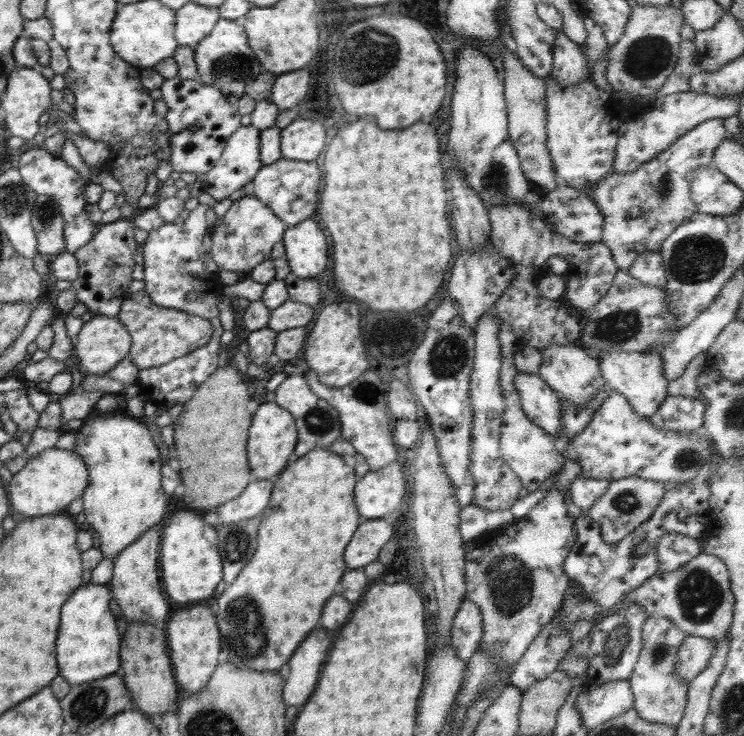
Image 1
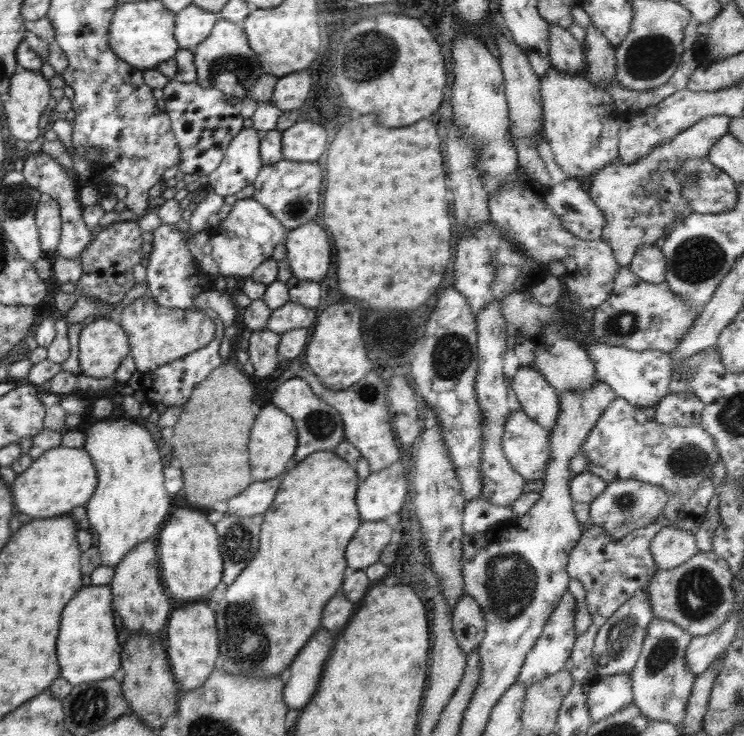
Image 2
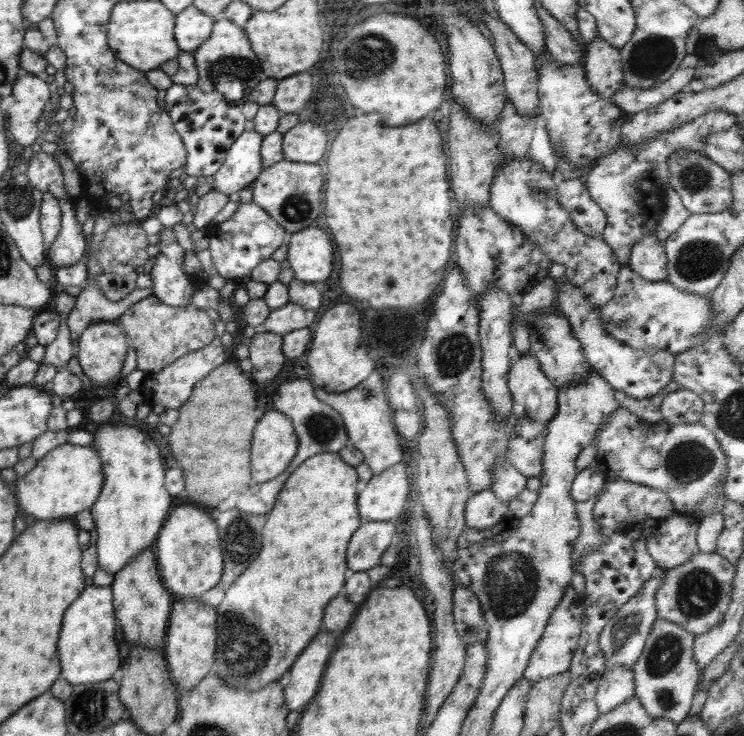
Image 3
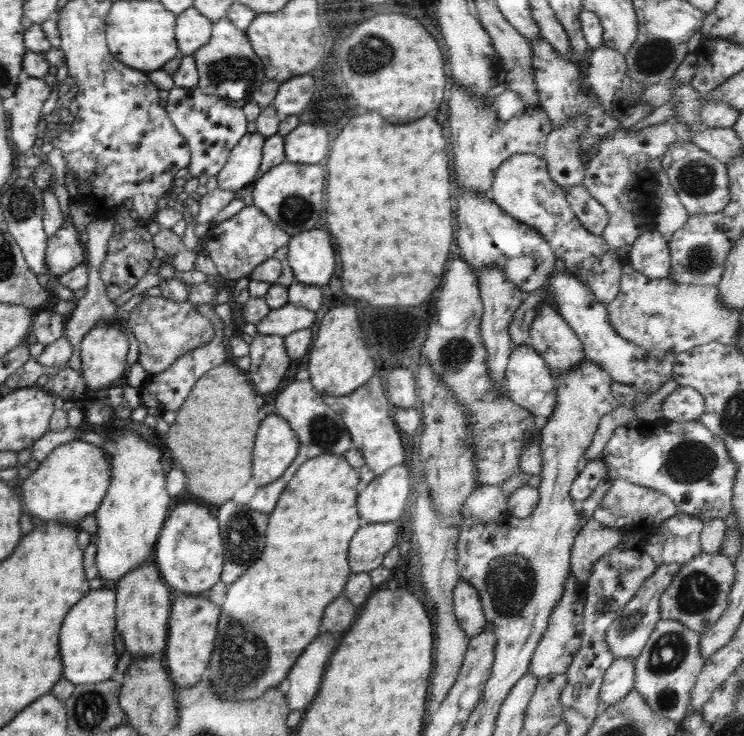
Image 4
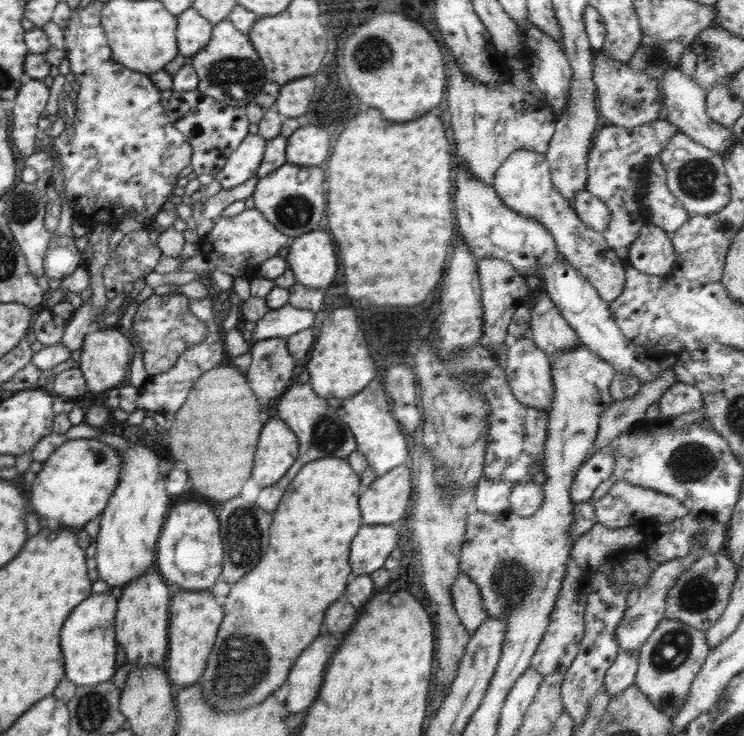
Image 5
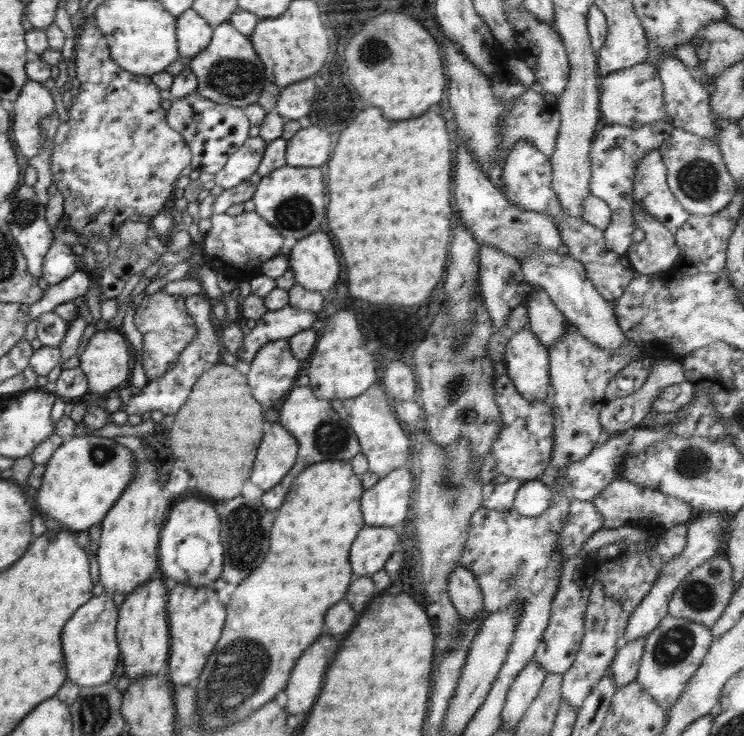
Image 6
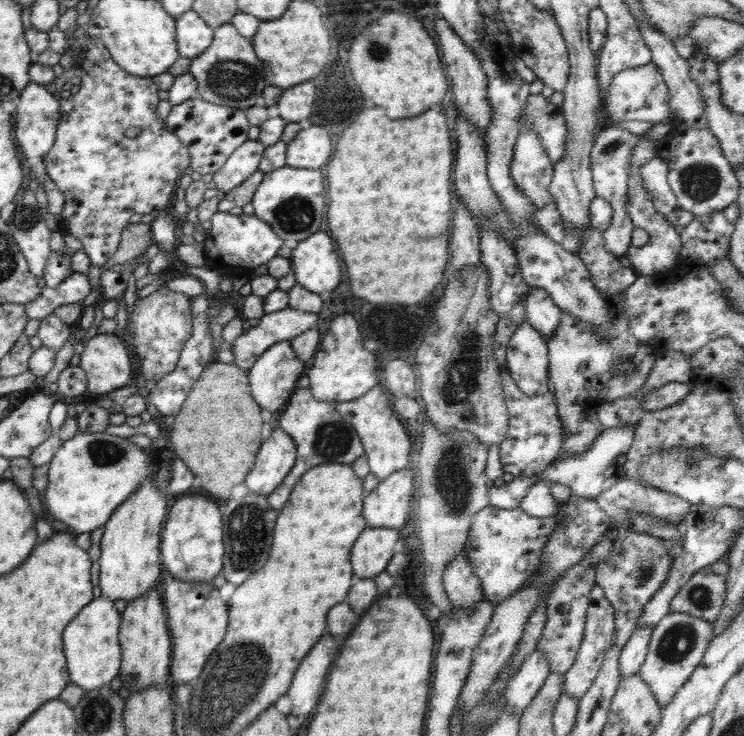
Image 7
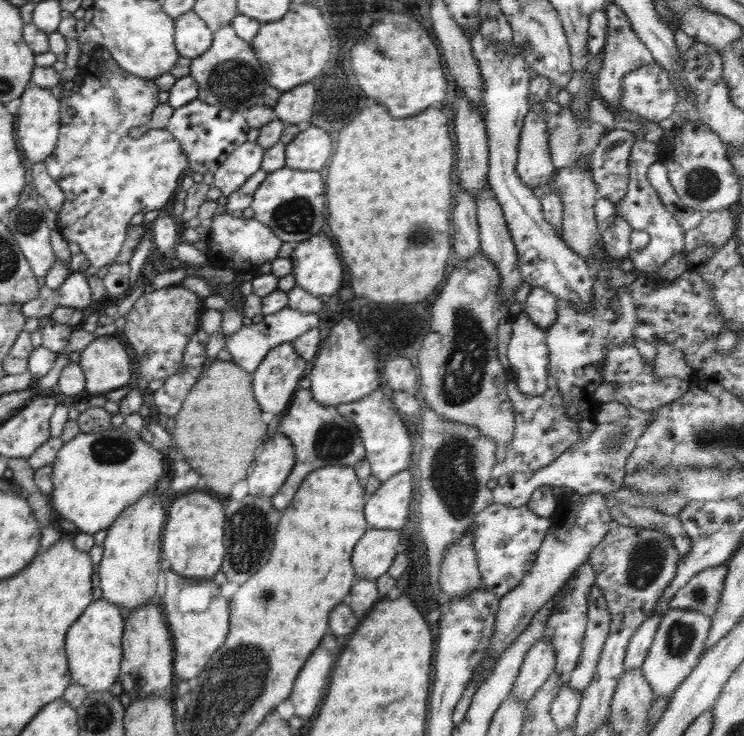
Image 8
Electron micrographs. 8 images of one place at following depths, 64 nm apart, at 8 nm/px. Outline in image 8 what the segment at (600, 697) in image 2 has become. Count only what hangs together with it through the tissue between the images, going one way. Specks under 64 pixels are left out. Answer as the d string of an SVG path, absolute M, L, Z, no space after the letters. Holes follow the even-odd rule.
M650 614L631 636L625 652L624 670L641 668L650 650L658 625L662 620L662 615L663 614Z

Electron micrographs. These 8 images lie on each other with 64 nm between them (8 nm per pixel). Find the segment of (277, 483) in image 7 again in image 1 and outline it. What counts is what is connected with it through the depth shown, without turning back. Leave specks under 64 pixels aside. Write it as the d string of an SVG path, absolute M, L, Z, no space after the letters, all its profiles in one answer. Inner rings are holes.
M271 398L265 403L252 406L252 426L248 436L248 464L254 474L254 479L274 480L284 466L293 458L293 452L298 441L294 417Z

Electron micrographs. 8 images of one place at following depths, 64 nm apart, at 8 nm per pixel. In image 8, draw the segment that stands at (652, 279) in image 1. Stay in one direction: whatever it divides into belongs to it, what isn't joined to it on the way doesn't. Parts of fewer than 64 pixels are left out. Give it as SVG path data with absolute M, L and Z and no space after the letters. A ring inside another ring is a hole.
M636 141L631 148L626 182L629 184L626 196L615 205L618 217L624 218L633 230L644 231L649 234L649 244L642 249L632 249L628 257L632 260L636 270L640 272L656 272L674 255L680 254L685 248L685 232L670 214L657 195L656 189L649 183L647 172L649 166L659 158L660 148L655 142Z

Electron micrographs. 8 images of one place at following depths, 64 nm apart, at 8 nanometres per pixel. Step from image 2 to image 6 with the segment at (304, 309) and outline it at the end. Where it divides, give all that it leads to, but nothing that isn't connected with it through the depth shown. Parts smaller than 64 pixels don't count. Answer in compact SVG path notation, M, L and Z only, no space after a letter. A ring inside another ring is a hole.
M289 304L283 306L280 310L267 310L257 320L256 326L251 330L251 333L244 335L243 343L236 355L240 358L241 362L251 364L251 360L256 356L256 353L264 346L264 344L269 343L270 341L289 339L291 336L294 336L294 334L298 334L298 332L308 330L312 328L314 320L316 320L316 314L291 307Z

